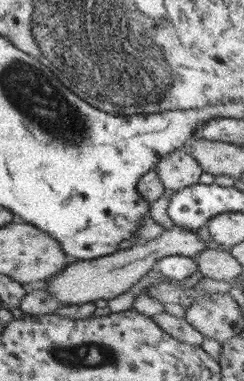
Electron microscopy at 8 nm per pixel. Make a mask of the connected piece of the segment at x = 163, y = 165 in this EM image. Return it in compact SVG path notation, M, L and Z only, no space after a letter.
M182 148L160 158L153 169L170 192L198 183L204 173L198 161Z

